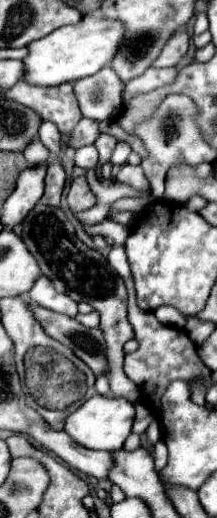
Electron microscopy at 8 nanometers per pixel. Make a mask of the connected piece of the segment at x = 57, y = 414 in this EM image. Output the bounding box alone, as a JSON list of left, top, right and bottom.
[39,407,75,431]

